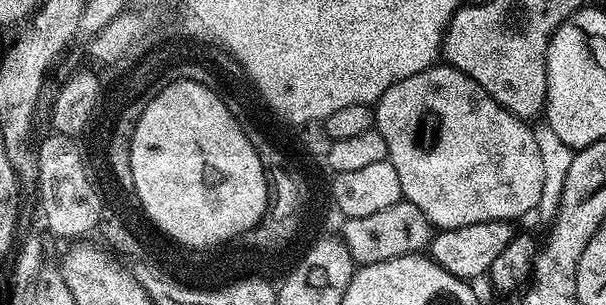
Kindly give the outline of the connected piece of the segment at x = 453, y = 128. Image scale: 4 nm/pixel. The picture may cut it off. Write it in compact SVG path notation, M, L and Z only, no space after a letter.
M434 65L391 85L391 89L387 89L387 93L383 93L383 97L375 104L375 129L381 134L383 141L387 141L388 160L391 165L395 165L395 173L399 173L402 196L408 202L414 203L429 218L434 228L462 227L463 225L475 225L479 221L499 221L500 219L518 221L517 219L523 218L528 211L536 212L541 206L543 156L540 155L539 145L535 142L533 127L526 120L500 107L478 83L471 81L469 77L459 73L454 67Z

